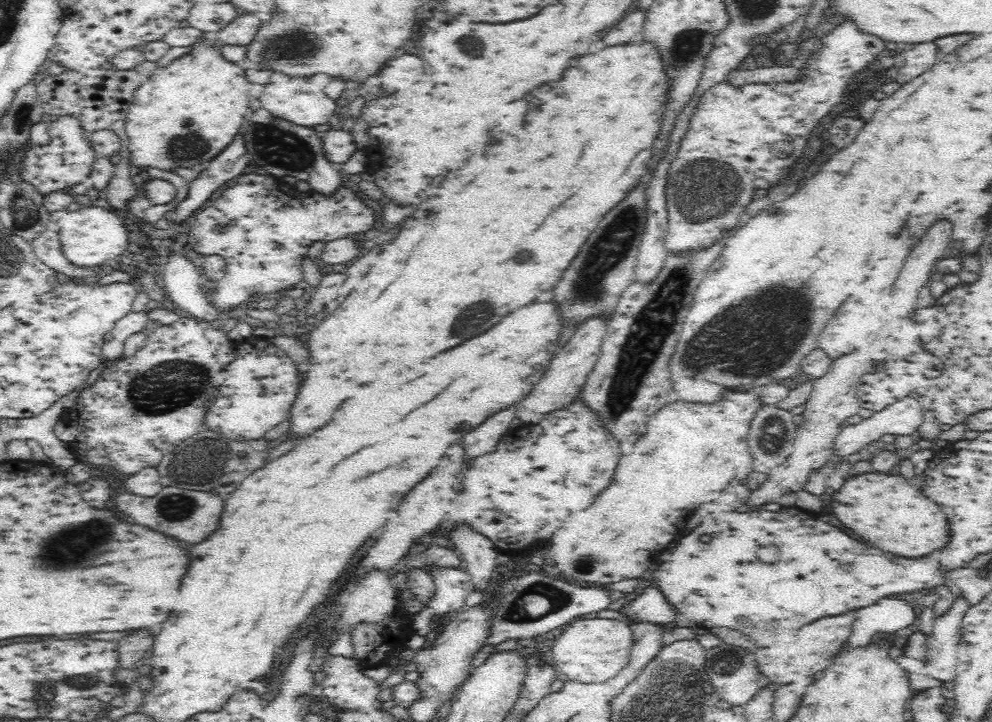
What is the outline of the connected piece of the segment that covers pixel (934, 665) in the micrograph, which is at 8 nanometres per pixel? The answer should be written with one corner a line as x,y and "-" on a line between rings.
959,597
951,608
932,623
932,634
927,638
928,673
941,681
954,680
958,644
960,644
959,626
969,604

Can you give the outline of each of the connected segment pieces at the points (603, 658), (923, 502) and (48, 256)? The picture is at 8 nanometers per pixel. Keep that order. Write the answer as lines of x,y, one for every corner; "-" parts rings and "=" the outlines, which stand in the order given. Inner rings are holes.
578,617
562,626
555,634
551,655
555,668
563,678
603,683
606,679
618,676
628,662
633,632
630,622
624,619
=
868,472
854,476
834,494
832,510
838,520
870,546
904,556
920,558
932,550
944,548
950,538
946,516
920,490
912,488
900,476
=
46,227
43,231
40,231
34,238
29,240
31,246
31,252
38,257
46,266
56,270
62,278
80,278
80,281
84,282
84,278
88,281
97,279
98,276
106,272
110,266
104,268
100,267
80,267
70,264
63,257
61,250
59,250
59,240
57,240
57,233
51,231
-
86,270
90,274
86,274

